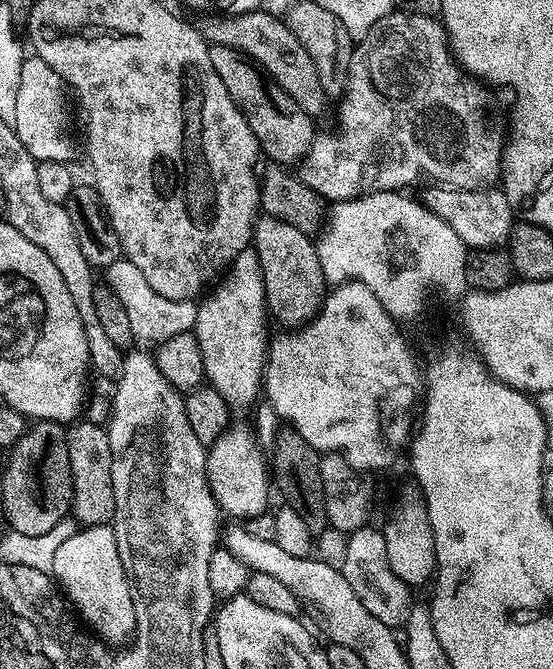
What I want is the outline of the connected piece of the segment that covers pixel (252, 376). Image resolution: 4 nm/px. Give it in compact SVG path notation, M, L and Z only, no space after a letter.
M249 246L242 249L232 259L232 263L228 265L222 279L199 301L196 309L196 327L194 331L202 350L204 374L207 383L218 394L222 394L222 398L230 406L236 406L236 404L255 405L261 395L264 382L264 362L266 359L264 316L266 320L264 271L256 257L256 249Z

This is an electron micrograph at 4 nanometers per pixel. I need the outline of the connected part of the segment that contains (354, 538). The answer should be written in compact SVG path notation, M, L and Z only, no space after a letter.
M365 526L357 532L351 533L344 544L344 564L342 571L346 582L358 594L358 602L378 618L378 622L386 622L394 630L399 629L407 622L408 612L414 605L413 589L394 574L390 558L386 558L386 538L379 527Z

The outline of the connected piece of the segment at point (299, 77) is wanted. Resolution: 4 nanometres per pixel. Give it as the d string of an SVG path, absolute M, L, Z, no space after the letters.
M265 10L243 12L237 16L216 18L213 24L203 25L202 31L209 45L221 44L230 46L235 52L241 52L249 60L255 62L267 75L272 83L284 91L308 116L319 118L324 107L330 104L330 98L324 93L322 82L318 78L318 66L306 54L302 42L292 33L287 23Z

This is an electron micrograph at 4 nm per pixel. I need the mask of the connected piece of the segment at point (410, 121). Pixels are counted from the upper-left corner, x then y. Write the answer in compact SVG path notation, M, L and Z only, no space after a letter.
M393 10L369 30L366 38L361 39L353 47L348 71L348 89L339 101L339 104L341 103L340 136L320 134L312 141L312 148L308 151L300 168L303 182L328 202L350 200L363 196L365 193L408 190L406 188L411 184L419 182L420 176L425 176L433 185L461 188L467 192L491 189L493 186L499 185L502 180L502 165L506 147L506 120L500 117L500 112L496 109L496 100L494 97L488 96L488 91L490 91L489 85L467 72L453 56L447 31L439 19L419 16L403 10Z

